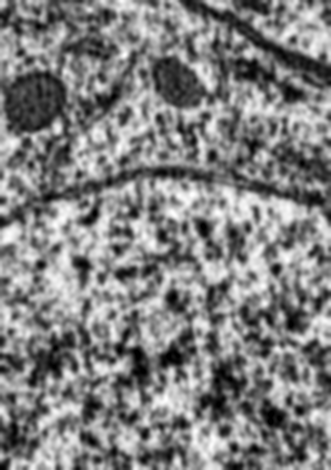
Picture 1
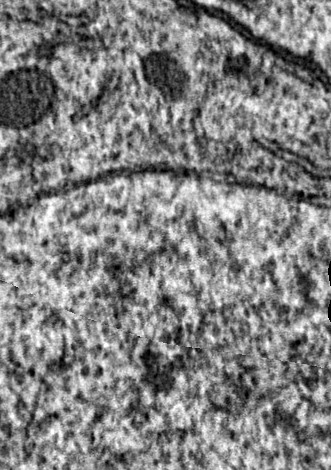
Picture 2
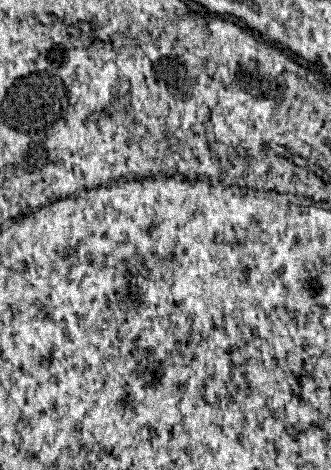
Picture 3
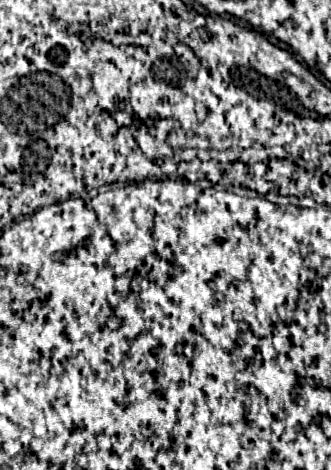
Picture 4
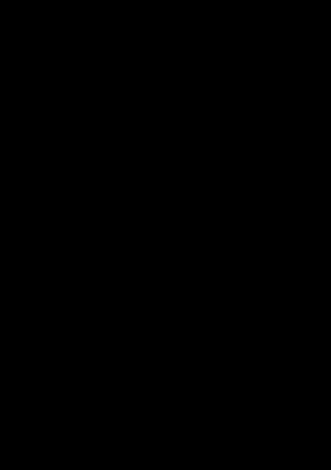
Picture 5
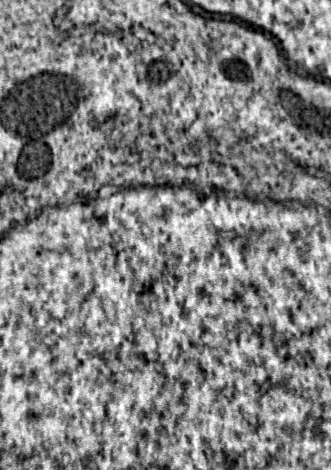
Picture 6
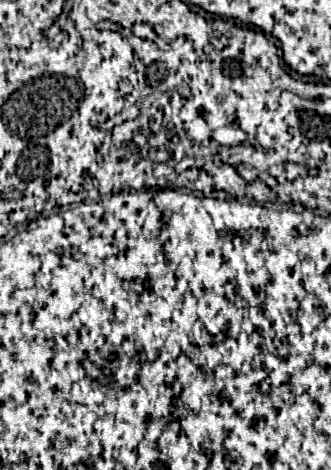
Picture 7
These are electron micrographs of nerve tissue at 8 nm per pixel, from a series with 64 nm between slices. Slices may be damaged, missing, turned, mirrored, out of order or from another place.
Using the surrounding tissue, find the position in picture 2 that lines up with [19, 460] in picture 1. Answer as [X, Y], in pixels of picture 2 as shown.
[30, 464]

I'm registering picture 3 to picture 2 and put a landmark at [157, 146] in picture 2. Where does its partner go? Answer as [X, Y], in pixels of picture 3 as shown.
[168, 150]

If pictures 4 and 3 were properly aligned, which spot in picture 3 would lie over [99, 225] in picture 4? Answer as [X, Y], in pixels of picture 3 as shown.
[99, 225]

